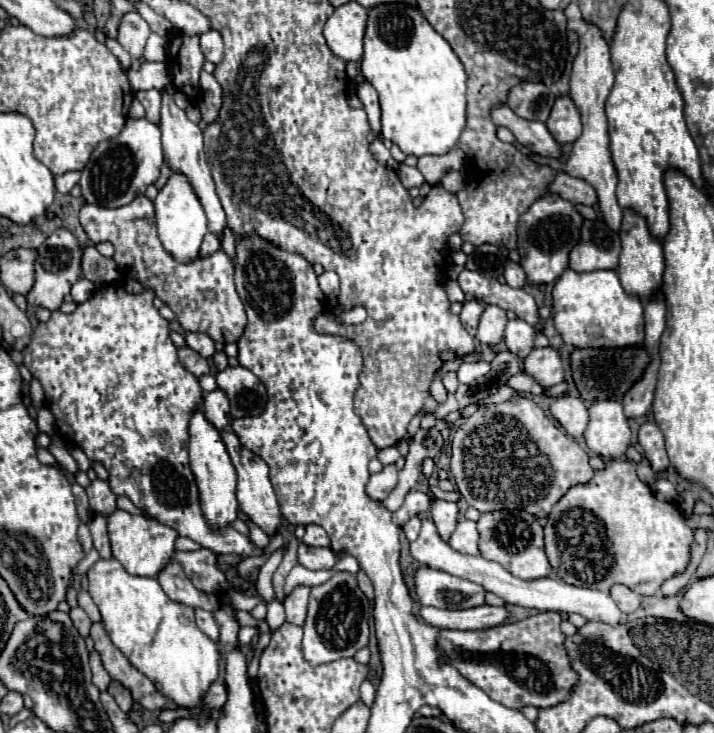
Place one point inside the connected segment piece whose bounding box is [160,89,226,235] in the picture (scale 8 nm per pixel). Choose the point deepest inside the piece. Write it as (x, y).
(181, 139)

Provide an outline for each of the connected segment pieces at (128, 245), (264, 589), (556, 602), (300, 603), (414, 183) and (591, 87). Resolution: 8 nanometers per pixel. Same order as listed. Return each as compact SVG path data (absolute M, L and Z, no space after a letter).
M138 195L124 207L100 207L84 203L80 223L94 243L110 241L114 245L114 261L124 277L136 279L142 287L152 287L174 313L184 331L202 331L218 343L238 341L246 325L242 301L234 289L232 259L218 249L212 255L198 255L188 263L174 259L158 239L154 205L144 195Z
M281 548L273 552L265 564L259 569L256 582L257 595L266 602L270 602L275 598L272 576L282 562L285 551L286 549Z
M424 519L422 521L422 529L420 535L414 543L410 543L410 553L412 557L432 569L440 569L446 571L450 575L458 577L466 577L468 581L480 583L486 591L496 593L498 597L502 597L506 603L510 605L520 605L520 607L530 607L530 609L538 609L538 611L564 611L564 613L578 613L582 617L586 617L588 621L602 621L608 625L618 625L624 621L624 613L616 607L614 599L610 597L610 593L602 593L596 589L584 589L584 587L574 587L568 585L560 579L552 579L552 577L544 577L544 579L534 579L534 581L524 581L514 577L512 573L508 573L502 565L488 561L484 557L464 555L456 553L448 543L444 543L438 533L436 533L436 525L432 519Z
M298 585L286 599L286 621L294 625L304 625L306 619L306 607L308 607L308 597L310 597L310 587L308 585Z
M406 163L400 165L400 169L398 169L398 177L400 177L400 181L402 181L402 185L404 185L406 189L410 189L410 187L420 187L420 185L424 183L422 173L418 173L416 167L408 167Z
M586 21L586 27L588 27L588 31L580 37L580 49L574 59L574 69L572 69L572 77L570 77L570 97L582 115L582 135L574 141L572 153L565 163L536 155L536 153L532 153L531 157L537 163L548 165L556 171L560 169L572 177L578 177L578 179L590 183L598 193L598 209L600 209L606 225L610 229L618 231L620 221L622 221L622 209L614 195L618 179L616 179L616 169L612 165L612 157L610 157L610 149L608 149L608 123L606 123L606 115L604 115L604 101L614 85L614 67L610 61L610 47L608 47L608 41L604 39L602 31L588 21Z

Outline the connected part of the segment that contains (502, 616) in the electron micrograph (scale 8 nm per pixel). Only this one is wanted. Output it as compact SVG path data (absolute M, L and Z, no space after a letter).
M480 605L474 609L462 609L462 611L422 607L418 611L418 617L422 617L422 621L438 629L462 629L464 631L464 629L490 629L490 627L496 627L508 621L512 615L506 607Z

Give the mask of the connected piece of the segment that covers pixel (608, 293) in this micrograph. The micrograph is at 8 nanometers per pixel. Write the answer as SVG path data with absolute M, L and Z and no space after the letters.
M566 269L552 289L554 299L554 325L562 335L564 343L578 349L622 349L622 347L636 347L644 341L642 329L642 301L636 295L630 295L620 285L616 271L590 271L590 273L576 273Z

